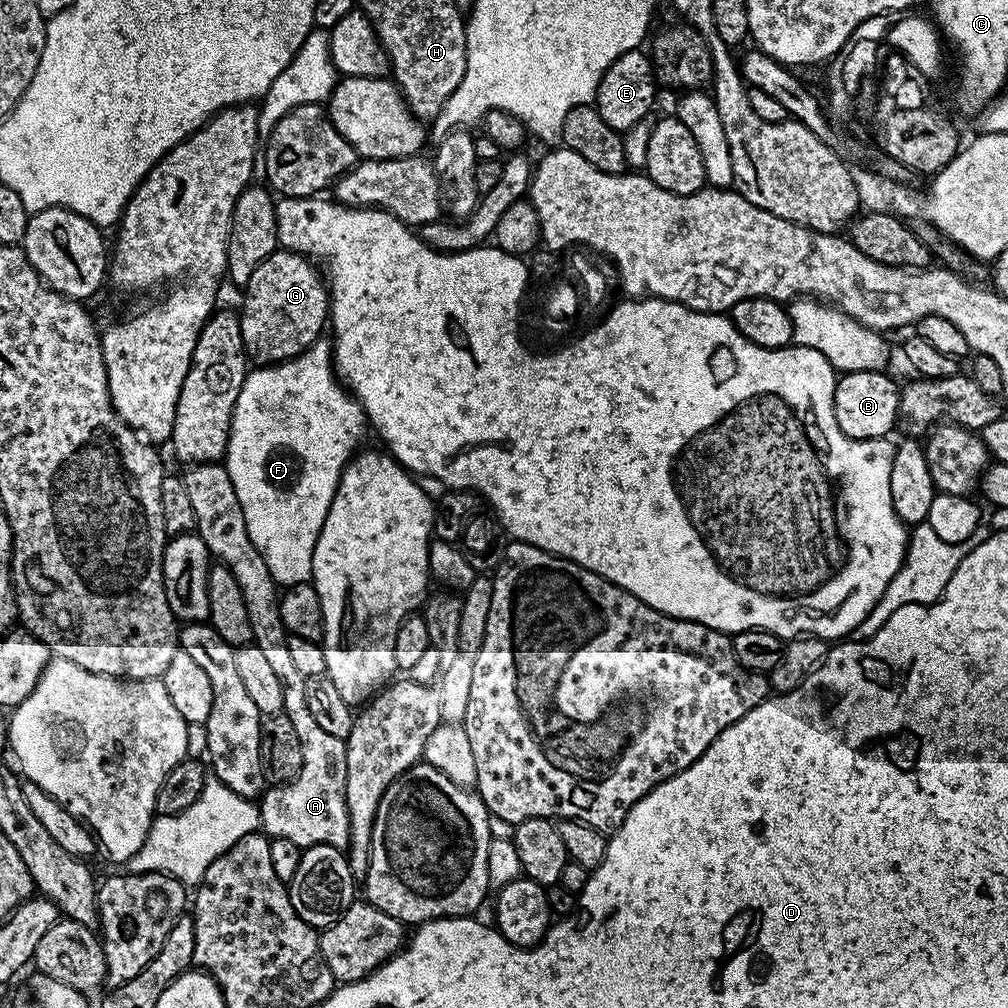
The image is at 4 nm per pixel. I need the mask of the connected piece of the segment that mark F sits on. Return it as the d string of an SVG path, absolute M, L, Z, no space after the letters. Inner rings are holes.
M327 339L315 340L302 354L280 364L253 367L244 377L232 415L226 467L246 518L250 542L254 542L262 558L266 558L266 566L277 585L311 581L318 534L322 534L340 476L361 447L360 435L364 428L364 410L340 383L332 363L332 346Z

